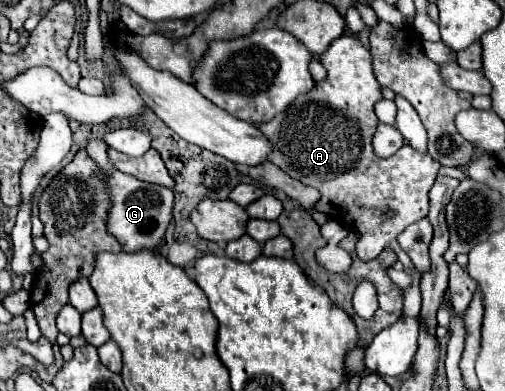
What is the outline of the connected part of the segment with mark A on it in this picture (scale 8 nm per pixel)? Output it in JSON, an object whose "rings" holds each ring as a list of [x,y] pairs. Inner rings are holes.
{"rings":[[[341,35],[339,39],[335,39],[327,47],[327,51],[321,57],[323,57],[323,67],[327,69],[327,77],[323,81],[315,83],[315,89],[301,93],[283,113],[277,113],[277,117],[267,121],[267,125],[259,125],[261,133],[271,141],[269,161],[275,163],[279,169],[283,169],[289,177],[299,179],[303,185],[319,189],[321,201],[317,201],[313,209],[329,215],[331,219],[345,223],[347,227],[351,227],[359,233],[357,257],[361,261],[375,259],[387,247],[397,253],[405,271],[413,275],[413,287],[405,289],[405,309],[403,311],[407,317],[419,317],[419,309],[421,309],[419,279],[421,279],[421,273],[417,269],[413,269],[411,259],[399,247],[397,235],[407,225],[427,217],[427,213],[429,213],[427,193],[429,193],[431,185],[435,183],[441,165],[435,159],[431,159],[429,153],[419,153],[419,151],[411,149],[409,145],[399,149],[389,159],[375,157],[373,133],[375,133],[379,119],[377,119],[373,107],[379,99],[383,99],[383,95],[381,95],[381,85],[377,83],[377,79],[373,75],[371,55],[355,35]],[[387,209],[395,211],[395,217],[387,219],[385,217]]]}

